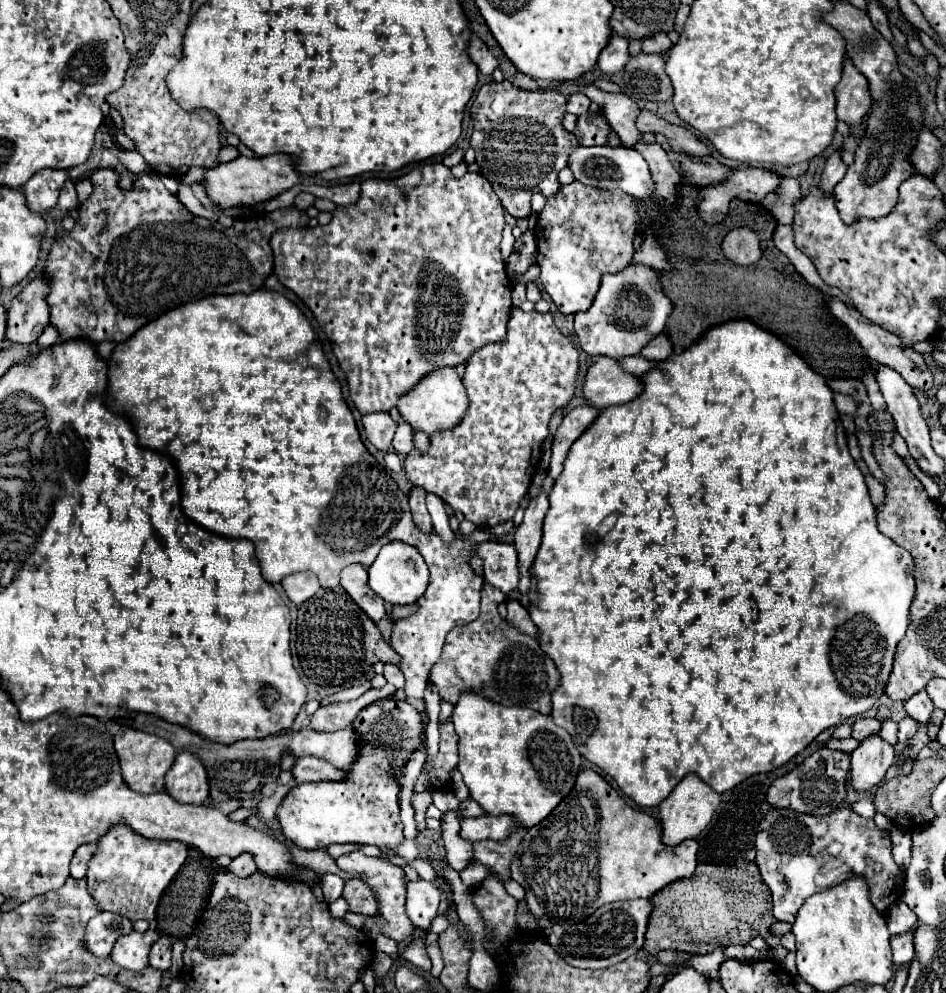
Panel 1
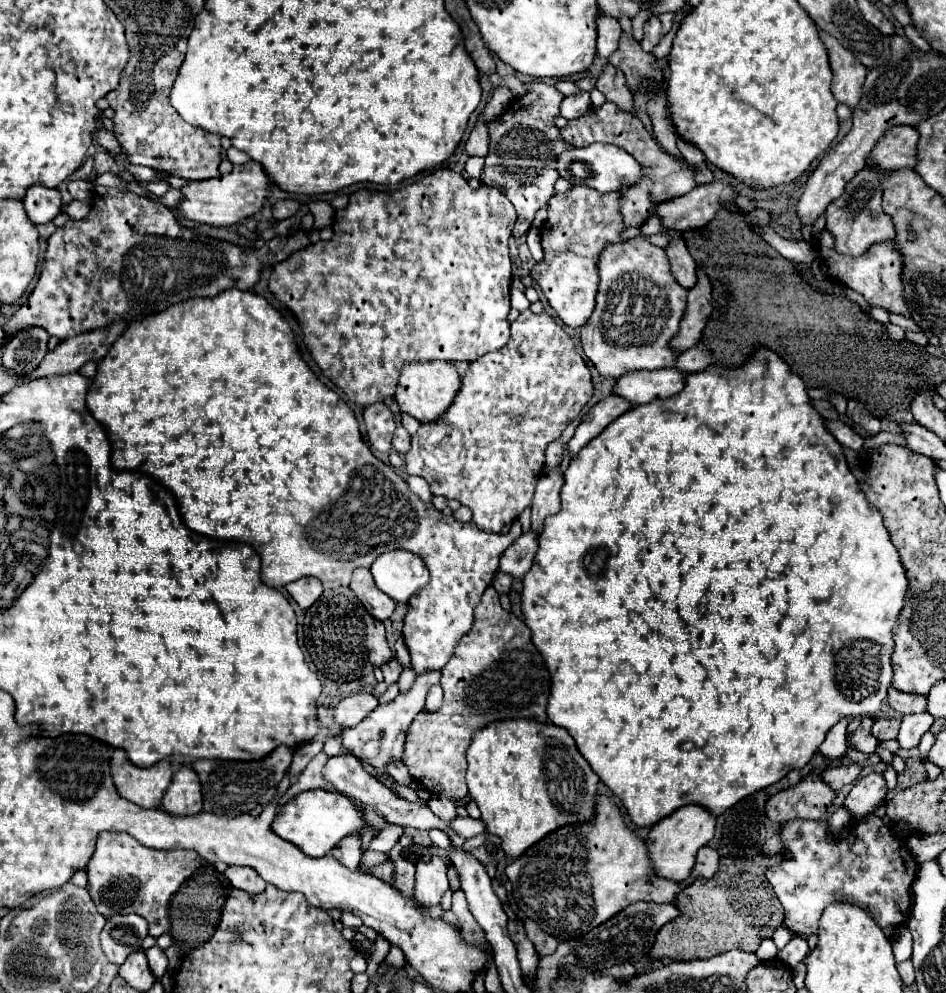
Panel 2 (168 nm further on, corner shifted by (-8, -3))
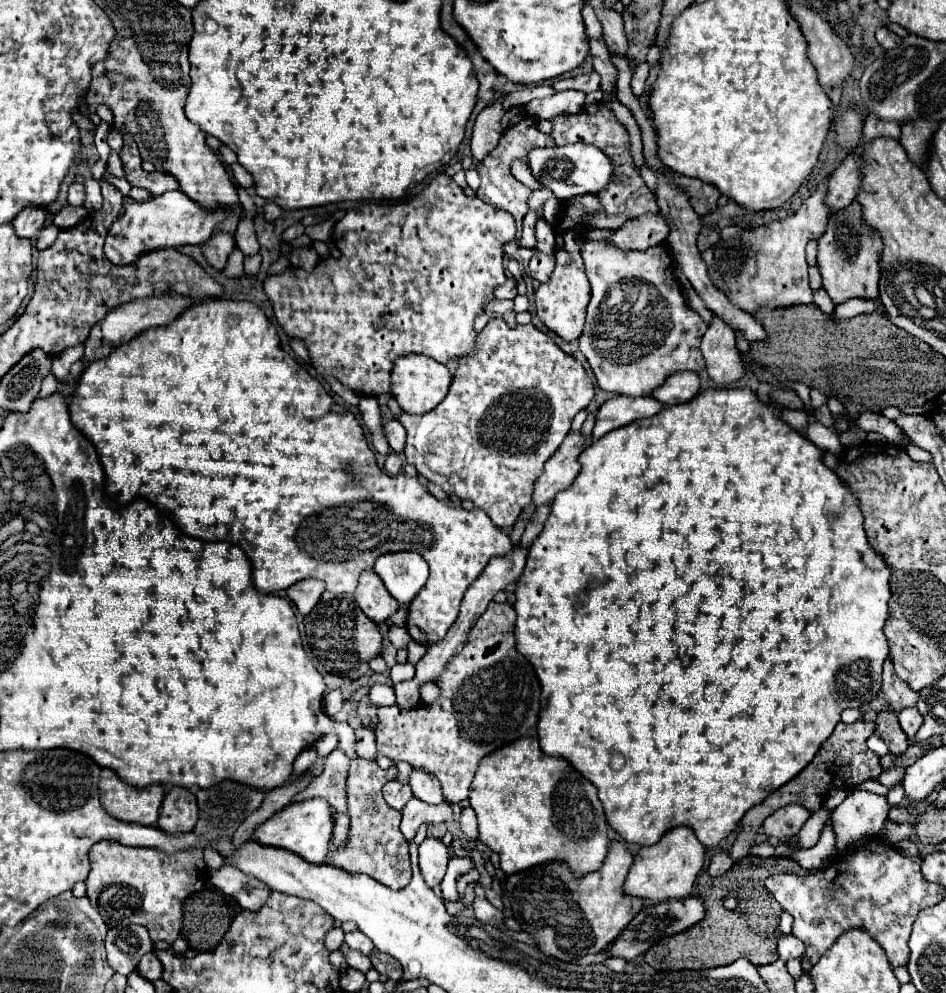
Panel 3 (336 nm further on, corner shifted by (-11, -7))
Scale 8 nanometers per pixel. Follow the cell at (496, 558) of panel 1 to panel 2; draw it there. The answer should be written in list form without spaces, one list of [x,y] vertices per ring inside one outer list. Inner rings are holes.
[[[534,531],[522,533],[516,543],[512,543],[512,547],[508,547],[508,551],[504,551],[504,555],[500,557],[500,571],[510,575],[512,579],[522,579],[522,575],[526,575],[526,571],[532,567],[534,555],[538,551],[538,539]]]

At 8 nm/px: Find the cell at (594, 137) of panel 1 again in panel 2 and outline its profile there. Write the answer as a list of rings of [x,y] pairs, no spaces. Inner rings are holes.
[[[592,89],[590,97],[592,97],[594,107],[590,107],[582,117],[568,121],[568,127],[562,129],[562,139],[572,143],[574,147],[592,145],[598,141],[618,145],[618,147],[626,149],[644,167],[642,179],[636,185],[632,185],[630,189],[622,191],[622,215],[624,215],[626,227],[640,227],[642,221],[646,221],[648,209],[650,209],[650,195],[654,201],[662,203],[662,201],[680,197],[698,185],[696,183],[698,169],[694,165],[690,165],[686,159],[684,159],[684,163],[680,163],[680,159],[672,159],[672,155],[668,155],[666,151],[660,151],[658,143],[650,137],[652,133],[646,131],[646,127],[642,125],[642,121],[636,115],[624,113],[616,105],[608,103],[598,89]]]

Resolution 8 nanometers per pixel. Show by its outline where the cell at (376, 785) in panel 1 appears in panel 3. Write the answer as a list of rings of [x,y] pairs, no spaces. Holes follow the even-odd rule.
[[[307,799],[299,803],[289,803],[283,811],[277,811],[267,823],[261,823],[251,841],[259,845],[271,845],[279,849],[291,849],[291,853],[303,857],[309,863],[319,865],[329,853],[329,843],[333,835],[333,811],[323,799]]]

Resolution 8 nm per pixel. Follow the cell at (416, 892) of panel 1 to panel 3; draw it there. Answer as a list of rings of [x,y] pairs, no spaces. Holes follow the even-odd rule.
[[[427,837],[421,845],[419,845],[419,867],[421,867],[421,875],[425,879],[425,883],[429,887],[435,887],[443,881],[445,869],[447,869],[447,847],[433,837]]]

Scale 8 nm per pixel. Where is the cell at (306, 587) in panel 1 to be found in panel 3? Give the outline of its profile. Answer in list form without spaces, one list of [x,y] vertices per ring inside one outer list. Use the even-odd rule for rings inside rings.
[[[305,579],[305,581],[299,581],[299,583],[291,585],[287,589],[287,597],[295,603],[295,607],[299,609],[301,615],[307,615],[317,605],[317,601],[321,599],[323,591],[325,591],[323,581],[319,581],[319,579]]]

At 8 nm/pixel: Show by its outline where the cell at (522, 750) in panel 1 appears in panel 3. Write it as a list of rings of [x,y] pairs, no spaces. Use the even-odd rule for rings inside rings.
[[[533,737],[517,739],[515,743],[487,755],[479,763],[477,775],[469,789],[469,803],[477,815],[479,841],[499,855],[499,865],[507,875],[531,869],[539,863],[563,861],[575,877],[583,877],[603,865],[609,849],[609,827],[603,805],[597,797],[597,789],[567,761],[545,755],[539,747],[539,741]]]

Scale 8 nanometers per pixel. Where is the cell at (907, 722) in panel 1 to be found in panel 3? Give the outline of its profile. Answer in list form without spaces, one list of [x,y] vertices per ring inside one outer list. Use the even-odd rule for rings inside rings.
[[[905,707],[903,711],[899,711],[899,723],[901,723],[901,729],[905,731],[907,739],[913,741],[915,733],[917,733],[919,727],[923,725],[923,717],[921,717],[921,713],[917,711],[917,707]]]

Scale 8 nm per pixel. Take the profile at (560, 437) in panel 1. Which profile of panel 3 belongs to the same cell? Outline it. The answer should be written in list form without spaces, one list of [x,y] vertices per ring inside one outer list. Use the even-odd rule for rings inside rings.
[[[613,397],[601,405],[597,411],[593,437],[599,439],[601,435],[619,429],[623,425],[629,425],[631,421],[639,421],[643,417],[653,417],[663,409],[663,403],[659,403],[653,397]]]

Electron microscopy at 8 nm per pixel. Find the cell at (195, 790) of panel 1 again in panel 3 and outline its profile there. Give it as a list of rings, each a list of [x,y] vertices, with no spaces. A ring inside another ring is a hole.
[[[171,787],[161,803],[157,827],[169,835],[187,833],[197,821],[197,801],[189,789]]]

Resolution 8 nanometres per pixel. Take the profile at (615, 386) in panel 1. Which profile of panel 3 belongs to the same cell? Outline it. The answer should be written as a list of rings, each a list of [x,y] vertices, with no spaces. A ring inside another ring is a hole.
[[[683,371],[667,377],[667,381],[653,391],[653,397],[663,405],[679,405],[691,401],[701,389],[701,381],[697,373]]]

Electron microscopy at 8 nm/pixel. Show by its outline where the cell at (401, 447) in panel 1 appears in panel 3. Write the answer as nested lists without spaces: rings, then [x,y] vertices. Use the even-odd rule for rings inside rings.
[[[391,419],[391,421],[383,423],[383,433],[385,433],[385,439],[387,439],[391,451],[401,453],[403,447],[405,447],[405,429],[403,429],[403,425],[397,419]]]

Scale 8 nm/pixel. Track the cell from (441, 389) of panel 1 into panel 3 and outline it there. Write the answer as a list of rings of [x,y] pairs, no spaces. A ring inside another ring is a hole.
[[[403,355],[395,361],[395,367],[391,369],[391,395],[397,399],[399,407],[405,413],[423,415],[431,411],[443,401],[449,391],[449,385],[451,373],[447,371],[447,367],[425,355]]]

